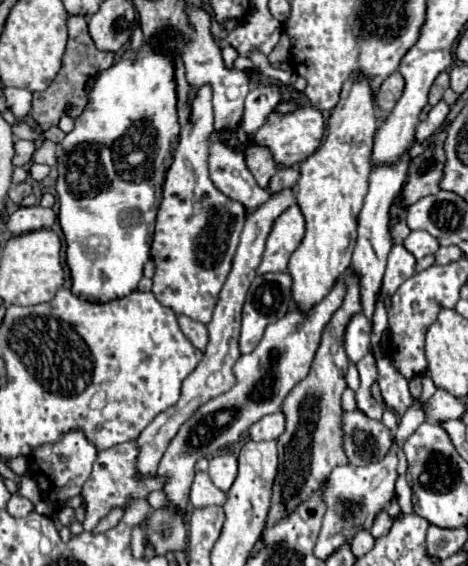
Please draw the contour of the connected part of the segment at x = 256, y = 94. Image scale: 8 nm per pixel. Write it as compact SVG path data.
M276 84L252 88L250 94L246 96L246 106L244 106L240 128L248 136L250 144L252 144L252 134L256 134L256 130L260 130L264 122L268 122L268 114L278 106L280 98L282 98L280 88Z

